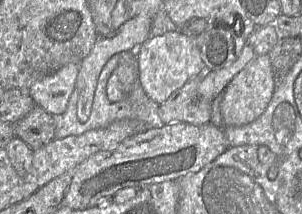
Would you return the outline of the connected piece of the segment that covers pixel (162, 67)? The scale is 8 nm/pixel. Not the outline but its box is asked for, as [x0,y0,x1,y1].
[135,30,205,105]

